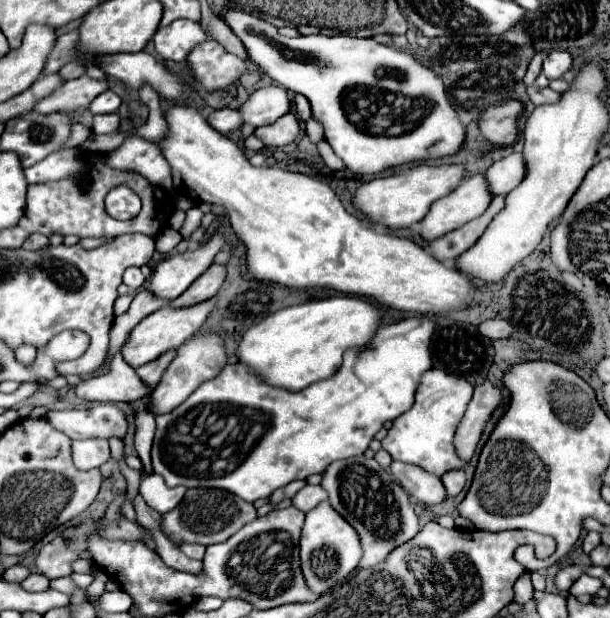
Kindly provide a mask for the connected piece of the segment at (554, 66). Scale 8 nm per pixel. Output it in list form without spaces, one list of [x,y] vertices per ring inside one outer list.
[[[552,51],[546,59],[544,59],[544,75],[552,81],[552,79],[560,79],[562,73],[566,73],[572,67],[572,57],[566,51]]]

